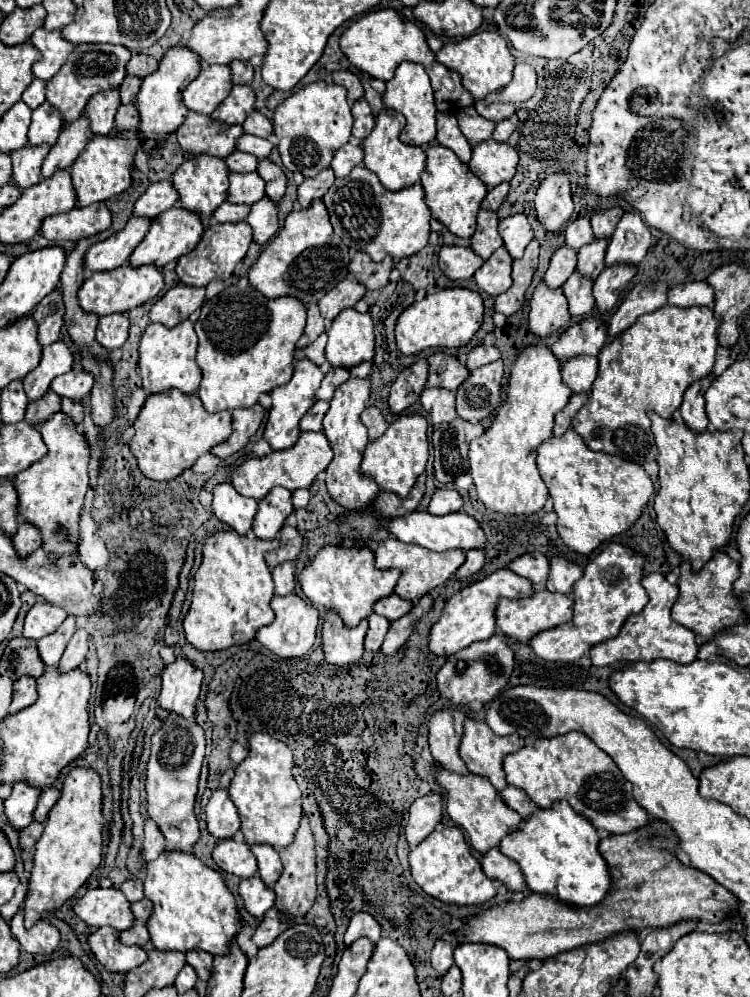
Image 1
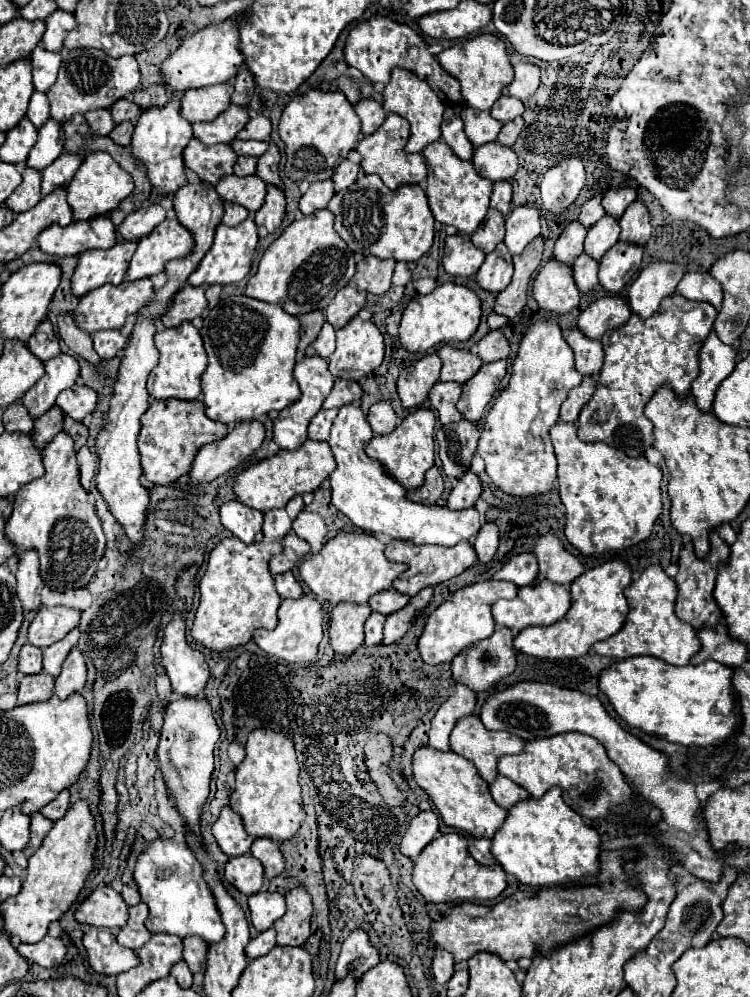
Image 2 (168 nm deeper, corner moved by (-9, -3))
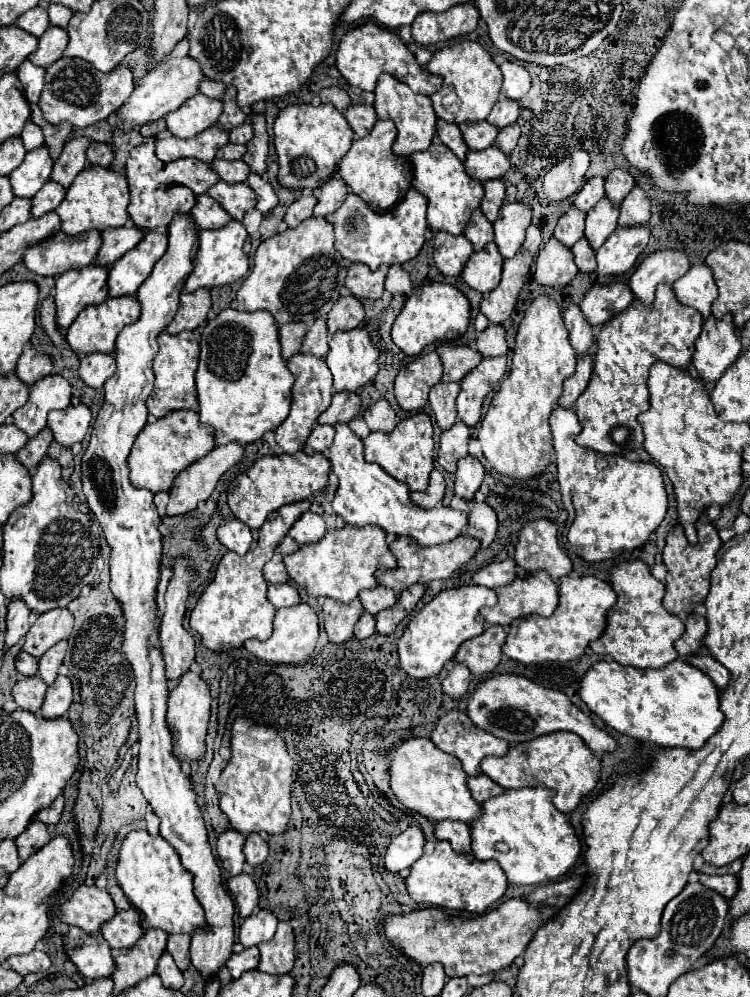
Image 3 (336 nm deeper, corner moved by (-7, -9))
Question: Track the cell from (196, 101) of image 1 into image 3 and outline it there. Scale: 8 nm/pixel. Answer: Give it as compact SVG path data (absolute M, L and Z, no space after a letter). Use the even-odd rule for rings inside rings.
M197 93L195 97L187 99L177 111L169 113L165 121L167 121L167 129L175 137L187 139L215 125L221 113L223 113L223 103L219 99L211 99L203 93Z

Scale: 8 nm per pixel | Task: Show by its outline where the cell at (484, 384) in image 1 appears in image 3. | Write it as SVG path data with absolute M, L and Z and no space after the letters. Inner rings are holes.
M505 357L483 359L479 367L475 367L461 381L461 393L457 397L457 415L467 427L475 427L481 419L483 399L495 385L505 377L507 365Z

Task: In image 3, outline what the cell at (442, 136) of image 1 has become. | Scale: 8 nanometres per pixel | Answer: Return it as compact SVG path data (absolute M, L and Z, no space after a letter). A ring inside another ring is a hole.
M445 119L437 121L437 137L463 161L467 155L467 145L459 133L459 127L455 123L447 123Z

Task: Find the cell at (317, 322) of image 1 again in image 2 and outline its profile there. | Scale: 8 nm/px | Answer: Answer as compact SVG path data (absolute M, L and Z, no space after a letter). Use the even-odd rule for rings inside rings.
M311 311L309 315L301 315L297 317L299 323L301 323L301 339L299 339L299 345L297 345L297 355L305 355L305 349L309 343L313 343L325 323L325 317L321 311Z

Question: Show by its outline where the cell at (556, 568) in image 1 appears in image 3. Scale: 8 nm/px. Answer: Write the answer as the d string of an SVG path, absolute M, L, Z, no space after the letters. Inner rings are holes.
M547 519L531 521L521 529L515 561L527 573L545 571L555 581L573 571L571 559L559 547L557 527Z

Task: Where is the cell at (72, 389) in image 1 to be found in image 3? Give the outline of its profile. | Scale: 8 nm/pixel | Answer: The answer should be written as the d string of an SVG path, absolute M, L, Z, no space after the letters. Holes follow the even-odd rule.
M83 403L69 405L63 411L51 411L47 425L51 427L55 441L59 441L65 447L71 447L73 443L81 441L91 425L91 409Z

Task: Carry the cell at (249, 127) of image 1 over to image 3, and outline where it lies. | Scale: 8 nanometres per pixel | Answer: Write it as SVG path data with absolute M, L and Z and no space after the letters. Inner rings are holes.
M247 119L243 125L235 127L229 131L229 143L241 143L241 145L247 145L251 139L253 139L253 125L251 121Z

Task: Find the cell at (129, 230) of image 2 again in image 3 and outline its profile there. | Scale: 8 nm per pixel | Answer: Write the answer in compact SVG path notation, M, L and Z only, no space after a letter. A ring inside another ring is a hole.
M123 225L117 229L105 229L101 235L103 235L103 245L99 249L95 263L111 265L117 259L121 259L129 249L139 245L139 241L143 239L143 229L139 229L137 225L133 227Z

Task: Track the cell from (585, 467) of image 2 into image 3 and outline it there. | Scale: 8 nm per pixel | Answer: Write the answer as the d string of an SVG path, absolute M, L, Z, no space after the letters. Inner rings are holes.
M555 407L549 423L555 441L561 497L567 495L565 499L569 499L575 509L575 519L567 533L571 549L593 563L641 547L667 513L667 493L661 469L653 463L629 461L621 455L603 455L579 447L573 437L581 431L581 425L573 411Z

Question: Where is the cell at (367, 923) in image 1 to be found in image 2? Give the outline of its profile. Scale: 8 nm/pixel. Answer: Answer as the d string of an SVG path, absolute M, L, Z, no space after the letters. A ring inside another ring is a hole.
M357 929L341 945L341 953L335 965L335 981L345 979L349 973L353 973L355 979L361 979L363 973L375 967L379 961L379 953L375 947L371 947L367 933Z

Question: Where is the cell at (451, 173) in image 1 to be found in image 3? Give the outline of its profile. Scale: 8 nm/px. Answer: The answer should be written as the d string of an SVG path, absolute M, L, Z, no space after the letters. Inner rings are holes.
M433 143L427 151L409 157L413 165L413 187L427 197L427 223L435 231L447 231L451 235L461 235L473 215L473 211L483 201L483 183L471 179L465 173L463 163L451 153L443 143Z

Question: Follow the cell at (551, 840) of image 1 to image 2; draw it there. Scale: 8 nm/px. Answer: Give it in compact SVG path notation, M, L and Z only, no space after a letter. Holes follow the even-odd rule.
M551 787L541 799L527 797L521 803L515 803L493 839L469 839L469 855L483 865L499 863L507 873L515 875L519 883L533 887L565 887L565 879L577 881L597 873L599 833L563 801L559 787Z

